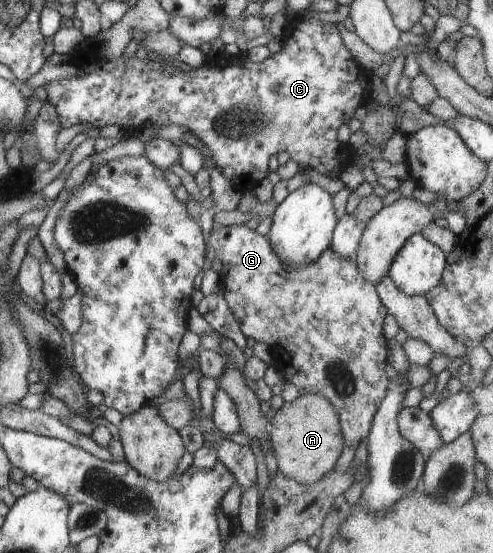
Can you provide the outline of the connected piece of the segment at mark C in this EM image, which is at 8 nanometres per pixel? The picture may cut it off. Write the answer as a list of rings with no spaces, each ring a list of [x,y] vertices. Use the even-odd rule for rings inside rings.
[[[295,17],[288,21],[288,25],[284,28],[284,32],[281,36],[283,48],[277,52],[277,54],[272,54],[267,60],[263,60],[261,64],[254,64],[251,60],[248,60],[247,55],[239,56],[235,63],[233,62],[222,62],[220,60],[208,62],[203,67],[191,67],[190,69],[184,65],[181,65],[177,59],[169,58],[169,61],[163,60],[153,54],[153,52],[148,53],[145,60],[139,60],[136,56],[127,57],[123,54],[119,54],[119,58],[107,58],[106,60],[100,60],[97,56],[87,56],[89,49],[83,47],[79,52],[73,55],[75,65],[78,70],[78,75],[76,77],[72,76],[70,79],[63,80],[53,80],[45,84],[43,87],[46,89],[48,101],[50,101],[56,108],[59,114],[59,121],[61,122],[61,127],[69,128],[71,126],[79,124],[91,124],[97,125],[99,127],[105,127],[108,125],[117,125],[125,133],[134,133],[139,131],[142,127],[146,127],[147,122],[151,122],[157,127],[166,125],[178,125],[183,126],[186,130],[189,130],[197,139],[202,141],[209,148],[211,158],[215,162],[215,167],[219,168],[219,171],[229,182],[233,188],[237,188],[239,192],[247,193],[248,191],[254,191],[256,186],[265,178],[265,176],[270,173],[268,170],[269,158],[273,154],[278,154],[279,152],[287,152],[299,165],[300,171],[310,170],[317,174],[321,173],[322,176],[327,176],[327,178],[340,179],[342,172],[345,168],[341,167],[343,164],[347,165],[349,160],[345,160],[347,156],[341,156],[341,142],[337,138],[337,133],[339,128],[343,124],[347,125],[349,120],[354,118],[357,108],[361,107],[361,102],[363,102],[363,70],[359,68],[359,65],[354,60],[351,52],[345,47],[342,40],[342,36],[335,25],[320,22],[319,20],[303,19],[302,17]],[[169,67],[173,68],[173,73],[170,74],[165,72],[164,69]]]

